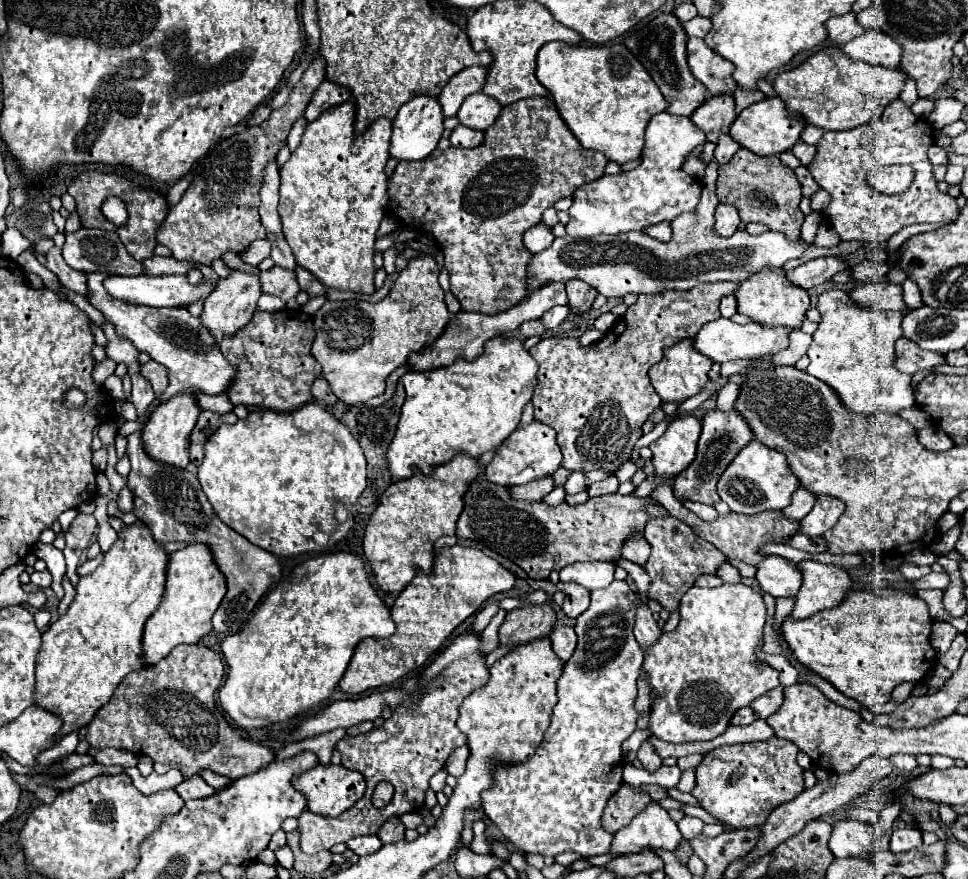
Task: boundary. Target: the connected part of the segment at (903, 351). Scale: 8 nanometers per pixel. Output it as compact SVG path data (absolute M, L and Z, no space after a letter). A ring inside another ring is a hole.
M900 338L896 342L896 368L904 374L916 374L922 368L936 368L946 364L946 358L938 352L922 350L912 340Z

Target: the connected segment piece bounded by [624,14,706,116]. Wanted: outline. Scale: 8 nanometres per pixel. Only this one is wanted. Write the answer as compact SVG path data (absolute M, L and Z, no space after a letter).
M658 14L642 32L632 32L624 40L626 48L642 62L642 66L654 78L656 86L668 102L668 112L680 116L690 116L706 100L706 86L692 76L686 62L686 38L688 36L674 14Z

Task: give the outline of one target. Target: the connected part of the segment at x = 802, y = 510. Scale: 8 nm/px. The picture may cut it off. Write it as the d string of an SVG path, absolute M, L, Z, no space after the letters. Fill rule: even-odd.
M798 488L796 492L794 492L794 496L792 496L792 504L790 506L786 506L784 510L782 510L782 514L784 516L790 516L790 520L802 520L802 516L806 514L806 510L810 510L812 506L814 506L814 494L810 494L808 490L804 490L804 488Z

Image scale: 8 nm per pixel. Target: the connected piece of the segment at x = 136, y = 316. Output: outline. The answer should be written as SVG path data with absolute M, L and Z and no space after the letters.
M106 272L88 274L90 302L98 310L102 310L106 320L110 320L118 328L120 336L132 340L132 344L138 350L148 352L152 356L152 360L166 366L168 374L170 374L170 384L168 384L166 392L162 392L162 396L158 396L150 404L146 416L156 406L160 406L164 400L170 400L178 392L196 390L196 392L204 392L204 394L222 394L226 390L228 382L234 376L234 368L224 360L220 350L214 346L212 336L200 326L198 318L192 318L186 308L148 308L148 306L134 308L130 304L114 300L102 286L102 280L106 276L108 276Z

